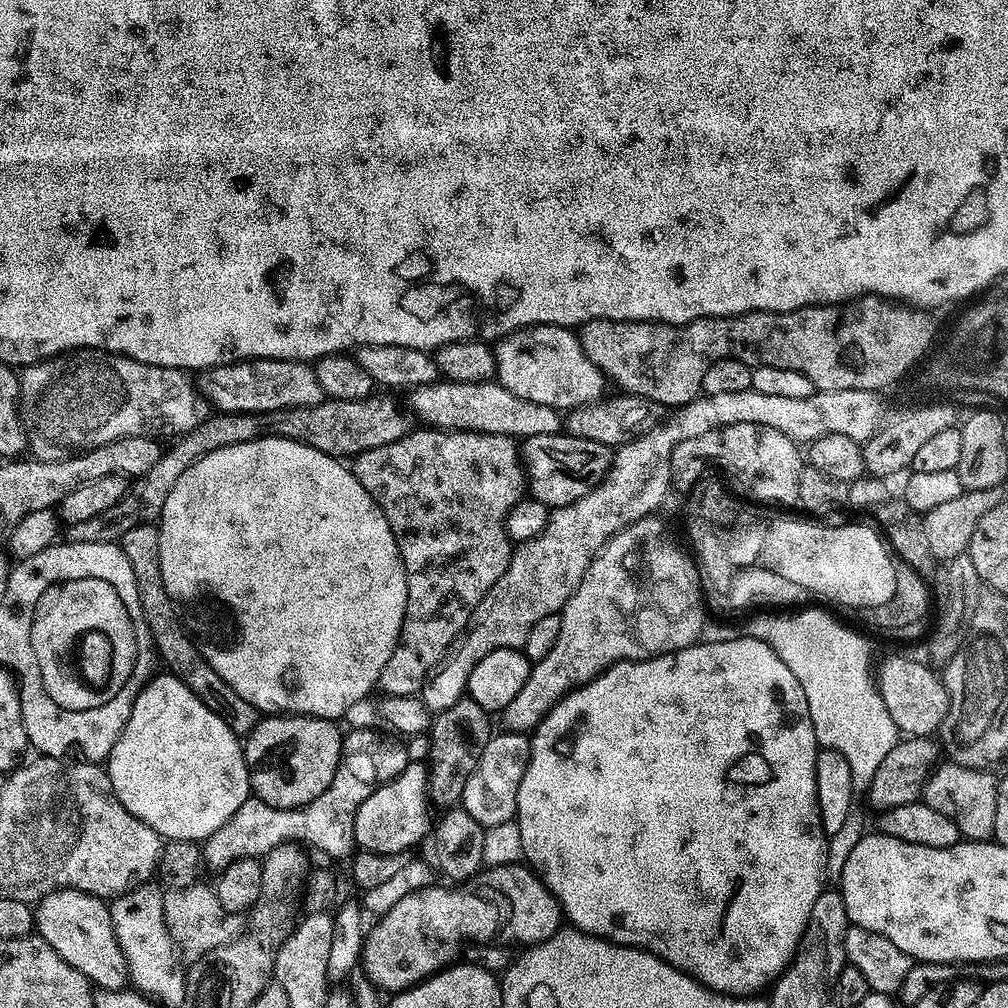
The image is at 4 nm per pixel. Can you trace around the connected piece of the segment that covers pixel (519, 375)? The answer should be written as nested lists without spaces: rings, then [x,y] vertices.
[[[532,324],[528,328],[520,328],[508,336],[500,337],[498,341],[498,363],[494,373],[495,379],[510,394],[518,398],[526,398],[530,402],[538,402],[542,406],[550,406],[557,410],[581,408],[584,404],[595,404],[605,395],[606,381],[604,376],[586,358],[580,345],[580,337],[571,327],[558,324]]]

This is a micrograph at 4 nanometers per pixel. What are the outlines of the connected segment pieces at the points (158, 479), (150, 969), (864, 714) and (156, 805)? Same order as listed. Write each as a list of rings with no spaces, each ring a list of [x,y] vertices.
[[[308,404],[306,406],[294,406],[293,408],[261,412],[259,415],[254,412],[226,412],[209,415],[207,420],[201,420],[200,424],[194,426],[189,432],[177,435],[175,437],[176,441],[169,448],[165,447],[161,451],[158,462],[154,462],[154,466],[150,466],[150,470],[146,474],[135,477],[131,481],[127,494],[117,504],[110,506],[110,510],[106,510],[103,514],[94,514],[94,518],[86,518],[82,522],[65,525],[62,530],[63,543],[115,544],[126,534],[126,530],[134,530],[134,526],[139,524],[150,524],[159,521],[162,506],[166,506],[166,498],[170,498],[170,490],[174,490],[174,482],[178,482],[178,478],[182,478],[182,474],[186,474],[186,470],[193,468],[199,460],[206,458],[206,454],[210,454],[214,450],[222,450],[222,446],[238,446],[242,442],[257,440],[260,436],[281,436],[287,440],[297,440],[306,446],[315,446],[315,444],[328,446],[330,442],[334,442],[336,434],[334,434],[332,428],[326,428],[324,424],[322,426],[314,424],[316,418],[318,418],[316,412],[308,412]]]
[[[128,890],[108,904],[108,913],[128,963],[131,987],[151,997],[158,996],[164,1004],[181,1004],[184,1000],[184,972],[176,965],[178,953],[166,930],[161,897],[152,892]]]
[[[805,607],[797,611],[800,620],[812,620],[812,632],[804,632],[804,624],[796,628],[796,620],[792,618],[792,628],[768,628],[772,620],[764,620],[764,624],[756,624],[752,628],[755,640],[766,642],[790,666],[794,678],[798,678],[802,689],[812,726],[816,729],[816,743],[821,749],[833,748],[850,766],[852,775],[852,790],[856,794],[867,793],[870,782],[874,782],[874,774],[878,774],[878,766],[882,766],[882,758],[890,754],[890,750],[898,742],[896,723],[884,706],[880,689],[874,683],[874,678],[868,674],[868,644],[852,628],[839,624],[828,612],[820,608]]]
[[[153,675],[136,693],[126,726],[114,742],[106,761],[112,793],[134,818],[150,826],[165,841],[203,842],[224,824],[242,802],[250,799],[248,763],[244,761],[241,741],[177,676]]]

